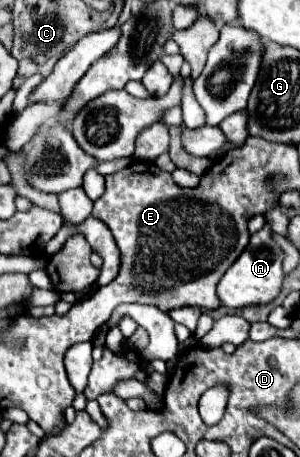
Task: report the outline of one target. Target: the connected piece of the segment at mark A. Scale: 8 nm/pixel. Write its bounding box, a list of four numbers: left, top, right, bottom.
[217,223,283,309]

